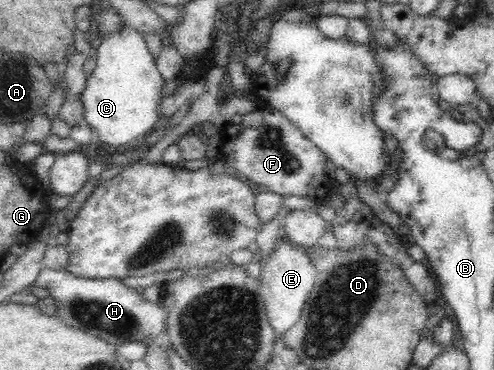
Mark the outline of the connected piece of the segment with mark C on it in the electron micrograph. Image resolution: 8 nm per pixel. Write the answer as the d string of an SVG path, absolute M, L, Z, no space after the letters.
M124 25L119 32L96 43L94 52L96 66L80 93L83 119L92 128L97 142L110 146L112 151L119 151L148 136L163 119L159 103L165 83L142 34L135 29Z

